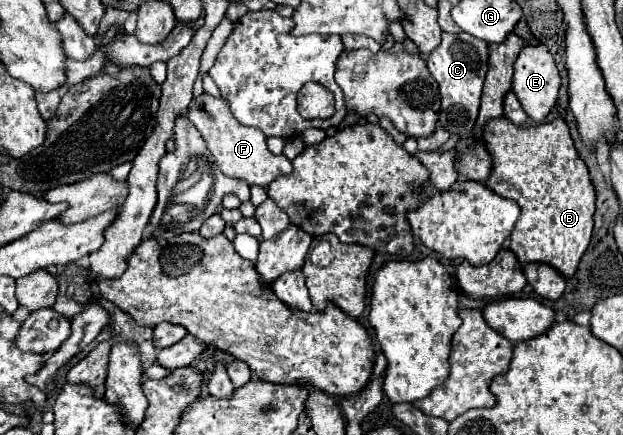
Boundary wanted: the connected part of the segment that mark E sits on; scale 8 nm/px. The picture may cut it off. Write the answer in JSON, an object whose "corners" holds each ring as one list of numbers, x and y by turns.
{"corners":[[544,44,536,46,524,46,514,62,514,78,512,78,512,92,516,94,522,110,528,114,530,120,542,122,548,112,554,108,556,98,558,98,558,88,560,88,560,76,554,64,552,54]]}

